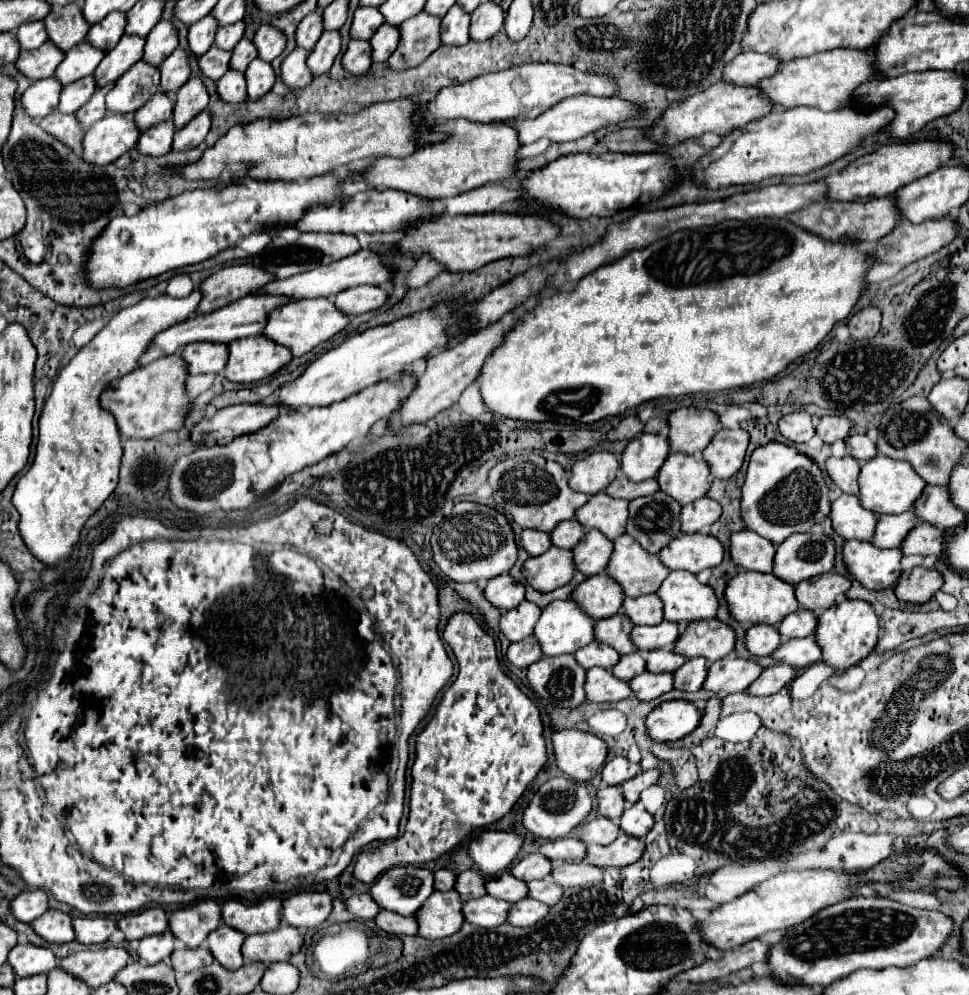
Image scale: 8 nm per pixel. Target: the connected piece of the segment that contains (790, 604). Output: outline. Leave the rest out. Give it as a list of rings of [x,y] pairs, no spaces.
[[[741,571],[731,577],[725,585],[723,593],[729,613],[739,623],[749,625],[777,625],[785,615],[793,613],[799,605],[795,605],[795,587],[787,585],[785,581],[777,581],[773,573],[755,573],[755,571]]]

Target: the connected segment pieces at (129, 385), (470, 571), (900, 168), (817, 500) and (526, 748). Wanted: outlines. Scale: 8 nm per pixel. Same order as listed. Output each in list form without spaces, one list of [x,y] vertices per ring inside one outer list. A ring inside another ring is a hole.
[[[161,357],[121,379],[115,379],[101,395],[101,405],[115,415],[119,431],[125,439],[153,439],[163,431],[179,431],[193,407],[193,401],[189,399],[185,389],[187,375],[189,371],[183,357]]]
[[[457,503],[451,515],[433,529],[433,559],[439,569],[457,583],[483,583],[507,573],[517,561],[517,545],[507,517],[491,507],[477,503]]]
[[[905,141],[905,143],[891,143],[883,145],[877,151],[863,155],[849,163],[843,171],[831,173],[825,177],[829,191],[827,197],[879,197],[879,193],[895,193],[903,185],[929,175],[931,171],[939,169],[941,165],[949,163],[953,159],[953,145],[949,141]]]
[[[767,443],[753,451],[741,497],[741,519],[745,529],[759,533],[773,545],[779,545],[793,533],[807,533],[827,515],[829,489],[817,463],[799,453],[793,445],[783,443]]]
[[[455,613],[447,623],[443,637],[455,653],[459,675],[455,683],[443,693],[431,721],[417,737],[417,757],[411,769],[411,807],[405,833],[403,837],[381,843],[379,847],[369,847],[357,857],[353,873],[363,883],[373,883],[383,871],[395,865],[421,865],[437,859],[439,855],[451,851],[471,831],[495,823],[511,811],[513,803],[523,795],[527,785],[547,761],[539,709],[499,669],[495,641],[469,613]]]

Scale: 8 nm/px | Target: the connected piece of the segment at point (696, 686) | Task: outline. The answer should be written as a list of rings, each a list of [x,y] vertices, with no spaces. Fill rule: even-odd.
[[[703,657],[695,661],[685,661],[673,673],[673,689],[699,691],[703,685],[703,677],[707,677],[707,661],[703,661]]]

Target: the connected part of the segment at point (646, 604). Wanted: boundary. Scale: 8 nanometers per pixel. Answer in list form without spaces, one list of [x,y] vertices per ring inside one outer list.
[[[655,593],[637,599],[623,599],[623,613],[633,625],[657,625],[663,621],[661,601],[655,597]]]

